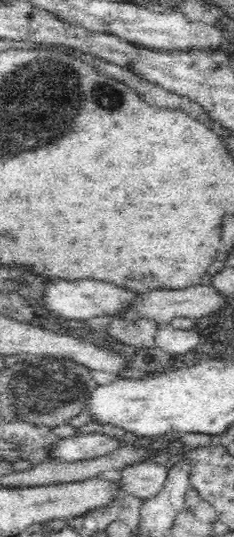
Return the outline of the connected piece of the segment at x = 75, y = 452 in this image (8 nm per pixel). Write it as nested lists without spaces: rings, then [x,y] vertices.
[[[103,433],[76,434],[60,439],[53,455],[54,461],[78,461],[100,457],[120,447],[120,437]]]

